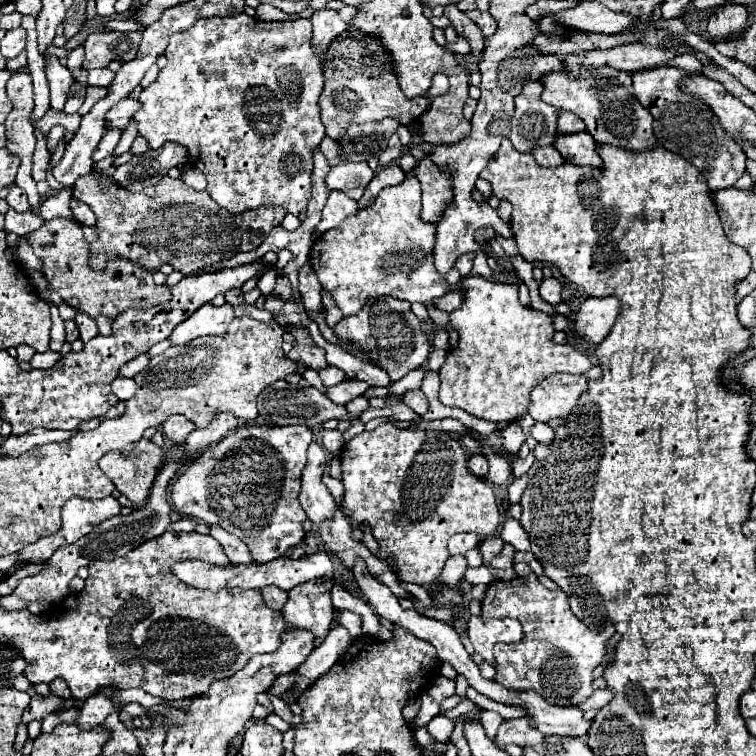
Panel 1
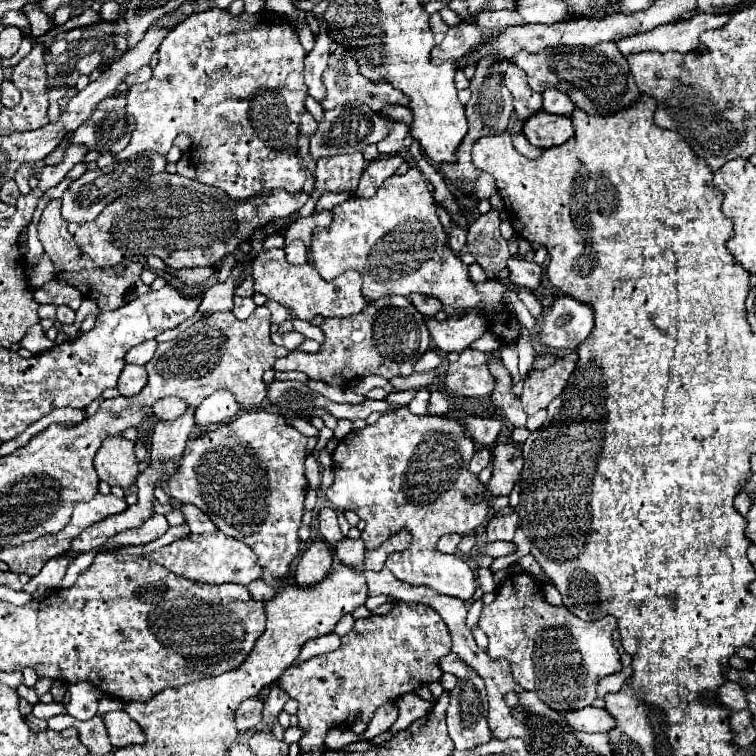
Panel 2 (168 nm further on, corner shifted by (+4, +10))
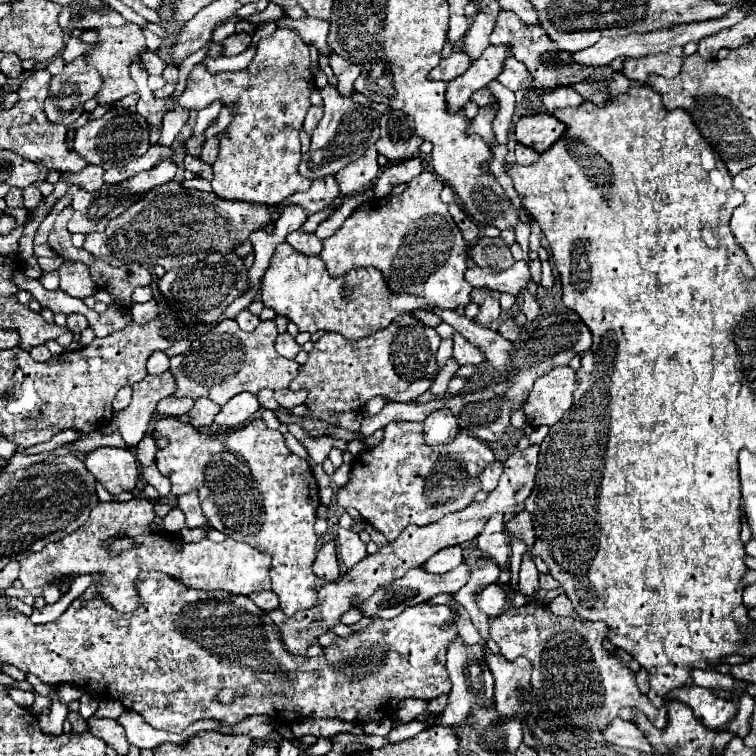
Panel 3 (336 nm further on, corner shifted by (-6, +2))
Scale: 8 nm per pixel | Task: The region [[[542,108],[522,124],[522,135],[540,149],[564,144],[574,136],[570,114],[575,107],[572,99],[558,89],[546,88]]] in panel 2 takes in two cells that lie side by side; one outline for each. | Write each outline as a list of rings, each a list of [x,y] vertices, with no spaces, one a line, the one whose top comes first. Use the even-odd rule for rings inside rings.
[[[546,88],[542,94],[542,110],[548,114],[568,116],[574,111],[575,107],[572,99],[567,94],[559,92],[558,89]]]
[[[540,109],[522,124],[522,135],[533,146],[547,149],[570,140],[574,136],[574,129],[568,116],[548,114]]]

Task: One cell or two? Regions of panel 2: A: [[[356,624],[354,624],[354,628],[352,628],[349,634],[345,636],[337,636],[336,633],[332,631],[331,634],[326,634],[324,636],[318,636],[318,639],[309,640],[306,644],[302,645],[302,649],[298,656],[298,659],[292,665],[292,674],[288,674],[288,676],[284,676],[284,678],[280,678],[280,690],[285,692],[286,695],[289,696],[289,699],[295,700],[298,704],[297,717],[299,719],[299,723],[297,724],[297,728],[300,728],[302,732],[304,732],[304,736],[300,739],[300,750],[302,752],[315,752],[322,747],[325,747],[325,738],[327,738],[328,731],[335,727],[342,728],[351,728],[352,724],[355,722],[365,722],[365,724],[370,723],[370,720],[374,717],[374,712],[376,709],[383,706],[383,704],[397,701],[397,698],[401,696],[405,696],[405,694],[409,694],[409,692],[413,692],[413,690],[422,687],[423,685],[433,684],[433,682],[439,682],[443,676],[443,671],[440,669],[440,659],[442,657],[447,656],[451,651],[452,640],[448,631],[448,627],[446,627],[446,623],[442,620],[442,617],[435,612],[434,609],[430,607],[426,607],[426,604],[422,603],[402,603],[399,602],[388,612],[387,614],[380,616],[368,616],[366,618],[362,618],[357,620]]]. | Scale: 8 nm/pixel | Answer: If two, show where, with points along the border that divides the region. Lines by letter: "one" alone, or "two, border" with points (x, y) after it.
A: two, border (340, 637), (339, 645), (333, 651), (314, 655), (300, 663), (294, 663)

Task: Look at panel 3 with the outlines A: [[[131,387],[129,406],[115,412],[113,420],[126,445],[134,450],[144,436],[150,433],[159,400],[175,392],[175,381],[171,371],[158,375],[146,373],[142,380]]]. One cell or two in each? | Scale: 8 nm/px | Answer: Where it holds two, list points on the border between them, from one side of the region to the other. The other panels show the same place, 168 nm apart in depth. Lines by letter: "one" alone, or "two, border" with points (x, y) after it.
A: one

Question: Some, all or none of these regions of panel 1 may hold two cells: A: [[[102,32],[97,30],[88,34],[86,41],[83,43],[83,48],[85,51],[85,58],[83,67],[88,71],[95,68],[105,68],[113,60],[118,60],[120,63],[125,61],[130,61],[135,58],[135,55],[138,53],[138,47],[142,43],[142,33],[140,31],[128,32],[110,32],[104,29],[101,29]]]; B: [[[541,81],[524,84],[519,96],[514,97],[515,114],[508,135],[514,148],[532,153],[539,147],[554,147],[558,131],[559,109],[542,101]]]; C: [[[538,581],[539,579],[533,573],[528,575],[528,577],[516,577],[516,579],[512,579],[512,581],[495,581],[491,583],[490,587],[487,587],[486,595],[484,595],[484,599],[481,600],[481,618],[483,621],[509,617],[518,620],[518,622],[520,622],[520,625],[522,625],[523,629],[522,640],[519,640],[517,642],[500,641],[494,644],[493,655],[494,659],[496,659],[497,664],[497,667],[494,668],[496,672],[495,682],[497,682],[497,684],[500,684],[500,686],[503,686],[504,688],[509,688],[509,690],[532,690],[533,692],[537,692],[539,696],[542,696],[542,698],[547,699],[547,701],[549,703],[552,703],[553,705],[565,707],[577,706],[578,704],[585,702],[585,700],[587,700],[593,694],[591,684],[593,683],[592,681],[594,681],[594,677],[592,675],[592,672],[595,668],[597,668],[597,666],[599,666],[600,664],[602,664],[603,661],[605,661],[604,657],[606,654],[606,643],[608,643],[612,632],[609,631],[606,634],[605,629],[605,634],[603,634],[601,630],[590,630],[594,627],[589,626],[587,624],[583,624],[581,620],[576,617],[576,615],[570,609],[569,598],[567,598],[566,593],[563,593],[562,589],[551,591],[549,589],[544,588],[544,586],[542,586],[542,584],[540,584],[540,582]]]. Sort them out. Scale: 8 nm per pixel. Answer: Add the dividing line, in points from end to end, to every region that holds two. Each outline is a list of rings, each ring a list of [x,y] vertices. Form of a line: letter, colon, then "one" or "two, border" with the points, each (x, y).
A: one
B: one
C: one

